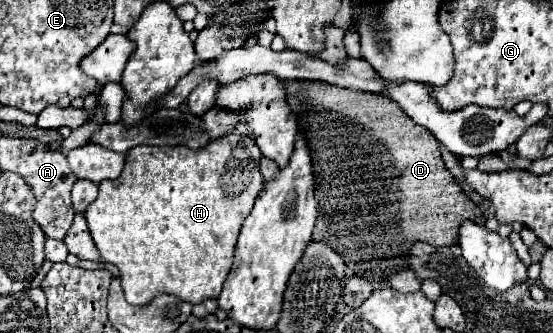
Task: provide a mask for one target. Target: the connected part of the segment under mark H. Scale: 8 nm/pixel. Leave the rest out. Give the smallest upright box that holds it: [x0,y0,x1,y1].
[84,130,264,306]

